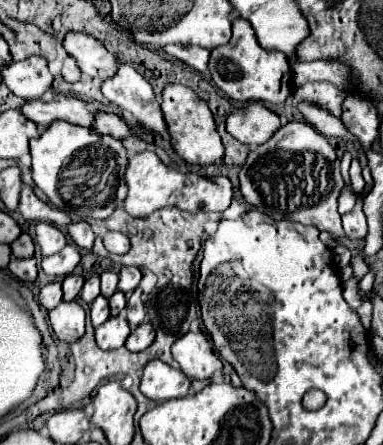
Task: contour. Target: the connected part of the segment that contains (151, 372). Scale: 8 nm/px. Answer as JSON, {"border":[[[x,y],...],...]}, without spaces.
{"border":[[[149,360],[143,378],[141,378],[141,392],[153,402],[165,402],[171,398],[185,398],[189,394],[191,380],[169,364],[161,360]]]}

